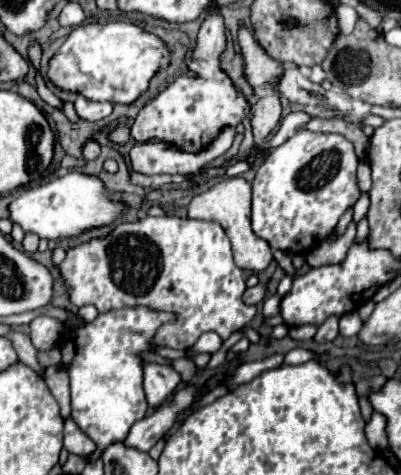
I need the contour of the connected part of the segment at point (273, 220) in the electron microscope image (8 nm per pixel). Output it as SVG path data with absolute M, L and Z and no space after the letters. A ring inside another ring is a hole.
M300 130L288 138L280 148L276 148L256 170L252 182L252 230L258 238L264 238L272 250L286 250L294 254L308 254L318 242L326 240L340 216L356 204L360 188L356 182L358 156L352 142L342 134L320 134L310 130Z

